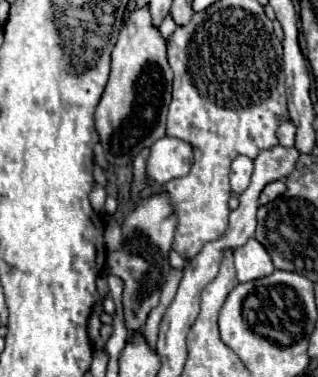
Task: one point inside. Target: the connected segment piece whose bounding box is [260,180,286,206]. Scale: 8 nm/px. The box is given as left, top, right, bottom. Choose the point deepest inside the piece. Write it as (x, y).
(274, 189)

